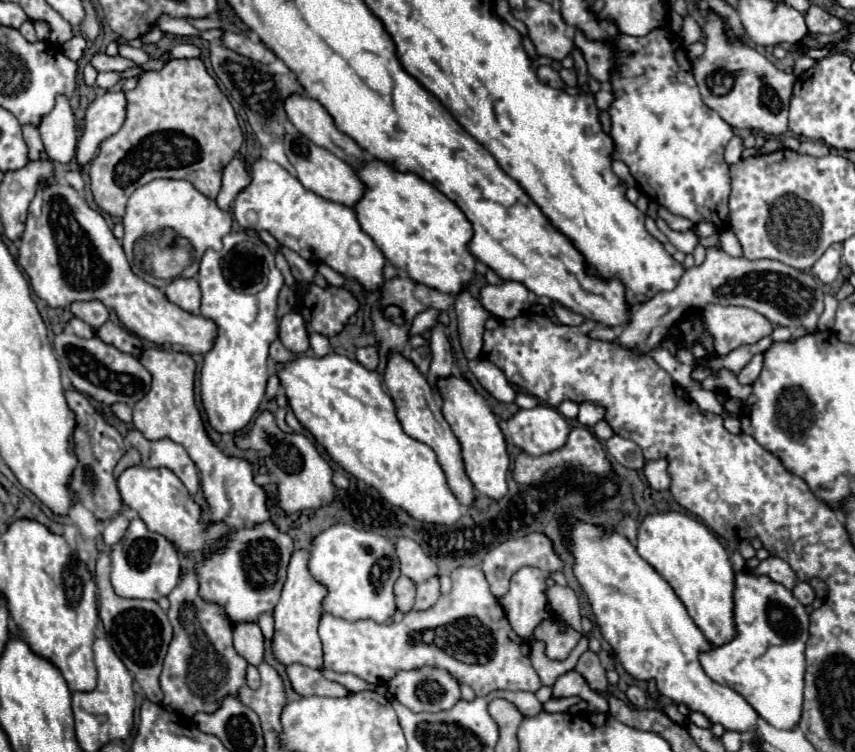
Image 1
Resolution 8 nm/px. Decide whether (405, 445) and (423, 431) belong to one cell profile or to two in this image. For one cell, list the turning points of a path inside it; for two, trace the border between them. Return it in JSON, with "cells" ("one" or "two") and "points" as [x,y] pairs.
{"cells":"two","points":[[387,391],[387,394],[394,402],[396,417],[402,424],[404,431],[410,437],[426,443],[428,447],[431,447],[436,452],[448,482]]}

